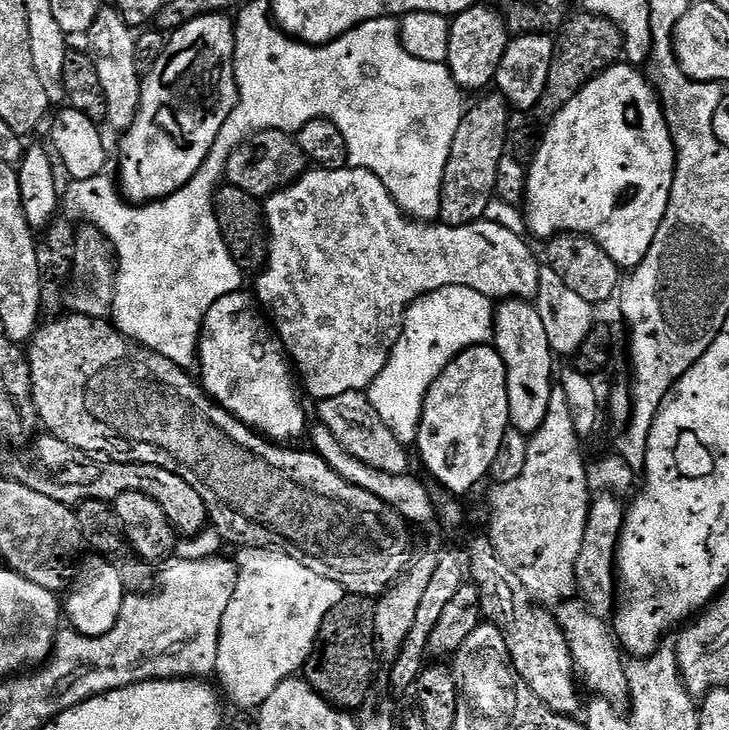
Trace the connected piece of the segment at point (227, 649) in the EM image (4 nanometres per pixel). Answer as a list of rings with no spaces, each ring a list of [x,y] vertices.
[[[241,547],[236,554],[234,594],[230,594],[226,614],[222,614],[215,675],[220,676],[220,684],[225,692],[223,695],[232,699],[234,707],[258,710],[283,680],[293,679],[308,663],[326,614],[330,614],[330,610],[338,606],[346,593],[338,583],[314,574],[290,554],[273,547]]]

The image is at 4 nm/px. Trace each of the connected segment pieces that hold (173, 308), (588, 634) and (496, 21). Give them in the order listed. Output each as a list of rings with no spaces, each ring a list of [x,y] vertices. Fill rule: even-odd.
[[[207,167],[199,168],[196,173],[190,178],[190,182],[185,184],[184,187],[179,188],[177,192],[172,193],[171,196],[165,196],[163,200],[154,200],[151,202],[129,202],[124,199],[123,195],[118,191],[118,184],[115,179],[112,180],[108,177],[108,174],[101,174],[99,176],[95,176],[94,178],[86,178],[85,180],[72,180],[67,186],[72,190],[72,200],[76,200],[76,210],[77,208],[84,208],[84,217],[83,219],[87,221],[91,227],[97,228],[99,232],[102,233],[104,237],[108,240],[109,244],[112,246],[112,250],[114,253],[114,265],[115,265],[115,283],[114,283],[114,291],[112,293],[112,301],[110,307],[110,316],[111,319],[114,321],[114,325],[121,333],[121,335],[128,337],[128,339],[135,341],[136,343],[140,344],[144,348],[148,348],[150,351],[154,351],[161,355],[163,358],[168,358],[170,362],[176,363],[178,367],[183,368],[185,370],[191,369],[197,363],[198,360],[198,345],[200,342],[200,330],[204,322],[204,316],[210,310],[210,306],[214,306],[214,302],[218,302],[218,298],[222,298],[226,294],[230,294],[231,292],[238,292],[241,291],[242,284],[240,284],[240,268],[236,265],[236,260],[232,257],[232,252],[228,249],[229,241],[226,239],[223,232],[220,231],[220,223],[216,220],[216,212],[212,209],[212,197],[214,195],[214,188],[213,185],[208,185],[211,182],[212,176],[208,173],[209,169]]]
[[[568,598],[557,604],[560,605],[554,608],[556,624],[568,643],[569,654],[572,655],[572,671],[582,681],[583,687],[593,688],[596,694],[609,702],[616,702],[623,696],[625,699],[629,695],[626,664],[620,661],[622,650],[609,625],[607,628],[604,625],[607,623],[595,616],[579,599]]]
[[[473,3],[464,12],[458,12],[451,17],[448,33],[448,68],[452,72],[454,82],[461,89],[484,88],[493,83],[496,76],[496,66],[500,63],[502,54],[508,48],[510,33],[504,25],[504,18],[495,7],[487,8],[484,4]]]

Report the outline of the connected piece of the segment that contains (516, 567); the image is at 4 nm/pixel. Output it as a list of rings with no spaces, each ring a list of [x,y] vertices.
[[[553,391],[550,398],[550,410],[546,410],[546,422],[542,422],[542,426],[536,432],[531,433],[530,439],[527,441],[528,453],[526,454],[526,462],[522,466],[522,472],[516,478],[505,484],[496,484],[492,492],[492,513],[488,516],[488,532],[486,538],[494,546],[494,550],[498,554],[498,558],[509,570],[517,584],[524,589],[525,593],[532,594],[537,592],[540,596],[560,596],[556,598],[568,598],[573,595],[574,585],[576,582],[576,563],[578,562],[578,554],[582,550],[582,542],[586,534],[586,526],[588,525],[588,509],[590,507],[590,489],[588,486],[588,476],[586,469],[586,460],[580,457],[581,437],[576,435],[574,430],[574,422],[570,414],[570,406],[566,402],[563,391]]]

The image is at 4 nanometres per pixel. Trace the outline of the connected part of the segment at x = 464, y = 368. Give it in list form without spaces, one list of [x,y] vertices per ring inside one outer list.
[[[475,344],[465,352],[457,354],[440,371],[440,376],[432,383],[422,406],[422,418],[418,422],[416,448],[424,468],[441,484],[441,489],[452,494],[468,492],[483,476],[487,477],[500,445],[510,432],[508,422],[508,391],[506,390],[506,366],[488,344]]]

